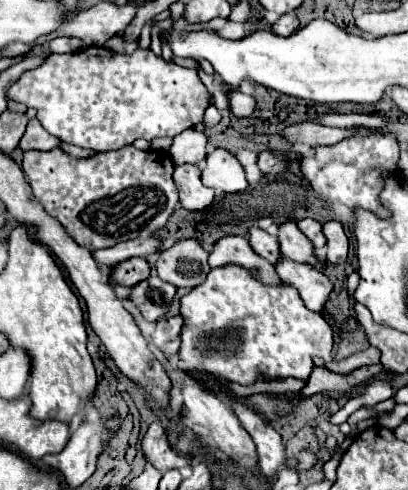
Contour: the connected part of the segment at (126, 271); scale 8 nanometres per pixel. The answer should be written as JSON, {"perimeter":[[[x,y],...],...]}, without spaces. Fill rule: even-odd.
{"perimeter":[[[131,258],[119,264],[113,274],[111,274],[111,284],[113,286],[127,286],[133,288],[135,284],[147,280],[151,274],[151,264],[145,258]]]}

